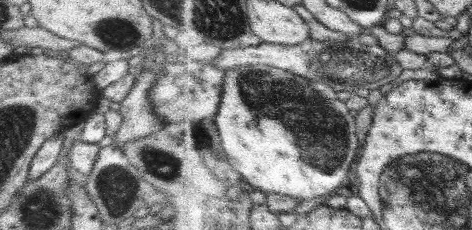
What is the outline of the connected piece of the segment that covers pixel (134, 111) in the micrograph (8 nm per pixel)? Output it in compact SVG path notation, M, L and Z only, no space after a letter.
M144 70L135 81L125 100L121 102L119 114L122 123L117 130L116 143L122 145L129 141L137 141L151 133L157 133L164 128L165 122L152 113L149 90L157 77L151 70Z

